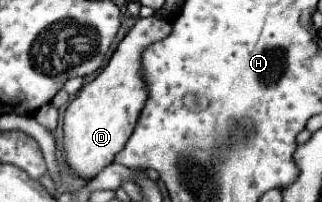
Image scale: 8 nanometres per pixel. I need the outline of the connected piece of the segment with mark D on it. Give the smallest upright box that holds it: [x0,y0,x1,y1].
[62,19,172,179]

